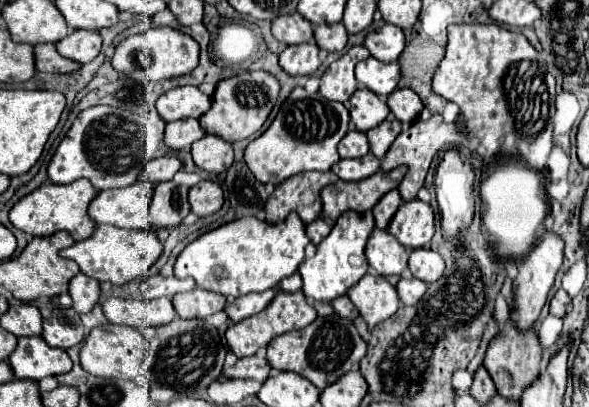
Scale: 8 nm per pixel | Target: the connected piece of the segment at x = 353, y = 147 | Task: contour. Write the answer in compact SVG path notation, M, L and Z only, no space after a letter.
M349 131L339 143L339 155L345 157L363 157L369 153L369 141L365 133Z

